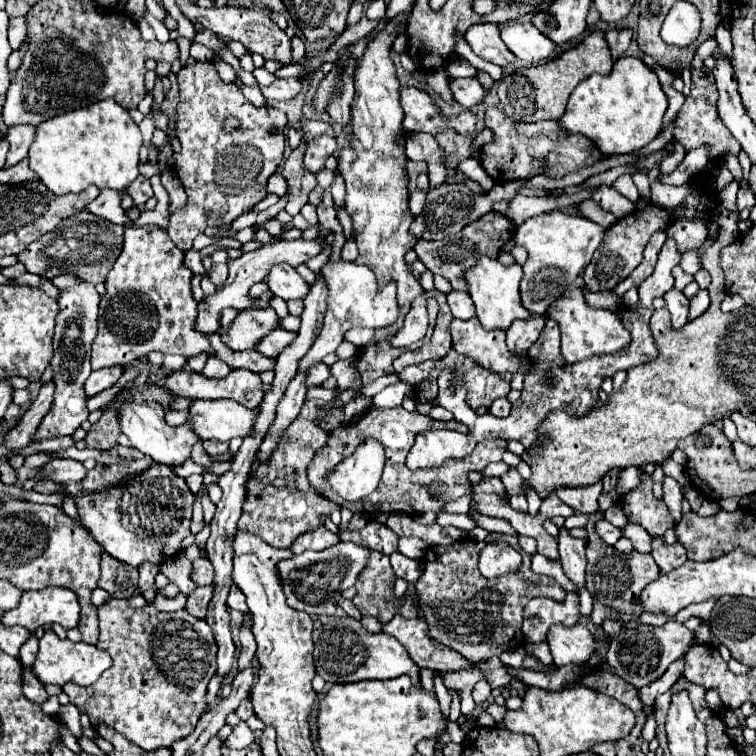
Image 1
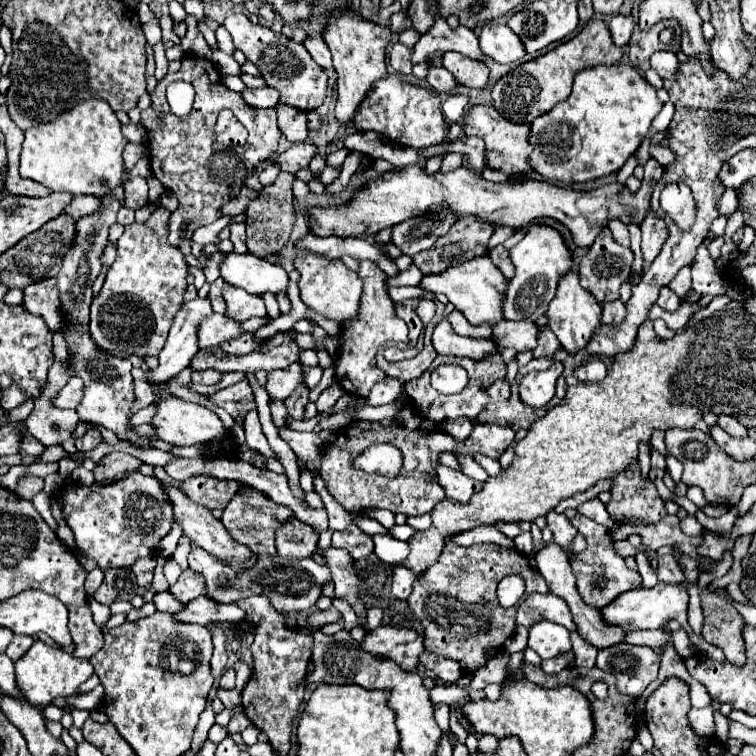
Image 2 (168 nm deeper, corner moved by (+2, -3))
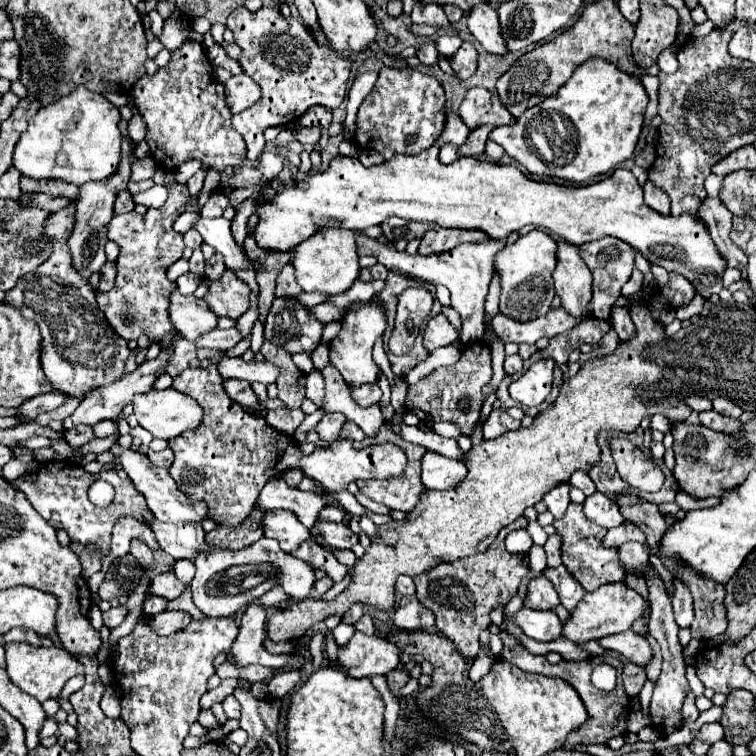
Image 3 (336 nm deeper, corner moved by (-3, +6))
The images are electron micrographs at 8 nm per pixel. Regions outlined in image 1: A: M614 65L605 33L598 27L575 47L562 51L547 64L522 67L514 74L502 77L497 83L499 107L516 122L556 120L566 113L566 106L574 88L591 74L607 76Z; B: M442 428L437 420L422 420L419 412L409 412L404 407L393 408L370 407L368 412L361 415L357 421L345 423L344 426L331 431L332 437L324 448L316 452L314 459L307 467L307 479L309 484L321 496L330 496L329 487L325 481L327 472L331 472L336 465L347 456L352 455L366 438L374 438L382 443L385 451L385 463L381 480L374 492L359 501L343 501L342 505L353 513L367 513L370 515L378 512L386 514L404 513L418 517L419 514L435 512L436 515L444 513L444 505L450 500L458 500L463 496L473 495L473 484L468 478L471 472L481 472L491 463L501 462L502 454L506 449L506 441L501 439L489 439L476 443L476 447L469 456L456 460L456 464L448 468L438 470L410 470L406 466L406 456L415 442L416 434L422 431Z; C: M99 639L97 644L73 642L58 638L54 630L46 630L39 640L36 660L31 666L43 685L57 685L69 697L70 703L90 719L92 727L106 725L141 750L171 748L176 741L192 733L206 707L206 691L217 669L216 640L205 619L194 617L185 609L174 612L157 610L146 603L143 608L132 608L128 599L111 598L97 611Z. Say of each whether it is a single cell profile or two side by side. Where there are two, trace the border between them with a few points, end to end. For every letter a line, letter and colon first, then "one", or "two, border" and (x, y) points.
A: one
B: one
C: two, border (94, 645), (109, 654), (111, 664), (90, 686), (70, 681), (60, 686)

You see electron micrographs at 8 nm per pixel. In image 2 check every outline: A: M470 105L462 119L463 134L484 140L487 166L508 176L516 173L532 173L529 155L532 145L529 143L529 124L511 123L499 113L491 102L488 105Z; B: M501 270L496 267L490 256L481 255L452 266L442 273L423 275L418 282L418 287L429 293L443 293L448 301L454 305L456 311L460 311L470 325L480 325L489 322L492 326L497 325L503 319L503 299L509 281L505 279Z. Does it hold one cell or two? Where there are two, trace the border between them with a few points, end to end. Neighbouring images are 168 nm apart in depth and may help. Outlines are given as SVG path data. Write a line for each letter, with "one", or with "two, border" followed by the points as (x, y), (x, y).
A: one
B: one

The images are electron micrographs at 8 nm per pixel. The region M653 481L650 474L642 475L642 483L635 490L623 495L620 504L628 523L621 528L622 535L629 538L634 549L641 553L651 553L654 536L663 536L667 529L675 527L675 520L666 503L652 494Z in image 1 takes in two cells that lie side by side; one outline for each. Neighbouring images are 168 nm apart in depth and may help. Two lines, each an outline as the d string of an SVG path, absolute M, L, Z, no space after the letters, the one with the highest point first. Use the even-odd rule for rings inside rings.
M650 474L642 475L642 483L635 490L623 495L620 504L628 520L645 528L650 536L663 536L667 529L675 527L675 520L666 503L652 494Z
M628 521L628 523L621 528L622 535L629 538L632 542L634 549L641 553L651 553L651 542L653 537L648 534L645 528L638 524Z

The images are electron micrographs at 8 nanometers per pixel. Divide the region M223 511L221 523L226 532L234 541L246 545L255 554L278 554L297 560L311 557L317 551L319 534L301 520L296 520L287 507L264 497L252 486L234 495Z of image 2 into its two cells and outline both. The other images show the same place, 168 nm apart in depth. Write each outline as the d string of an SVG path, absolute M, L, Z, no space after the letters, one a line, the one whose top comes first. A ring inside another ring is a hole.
M252 486L234 495L223 511L221 523L234 541L246 545L247 549L255 554L269 555L277 554L275 547L276 531L292 515L287 507L278 505L272 501L272 498L264 497Z
M291 515L276 531L276 552L278 556L291 560L311 557L317 551L318 535L312 527Z

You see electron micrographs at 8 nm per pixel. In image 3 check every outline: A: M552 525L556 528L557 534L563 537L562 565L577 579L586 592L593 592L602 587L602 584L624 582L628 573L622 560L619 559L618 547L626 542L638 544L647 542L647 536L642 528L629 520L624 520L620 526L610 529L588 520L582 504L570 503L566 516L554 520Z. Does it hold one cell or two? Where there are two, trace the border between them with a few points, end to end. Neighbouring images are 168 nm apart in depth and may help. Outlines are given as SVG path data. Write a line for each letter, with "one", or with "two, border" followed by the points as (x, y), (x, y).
A: two, border (608, 529), (602, 538), (602, 543), (607, 547), (617, 547)

